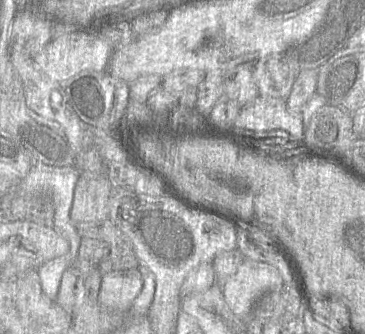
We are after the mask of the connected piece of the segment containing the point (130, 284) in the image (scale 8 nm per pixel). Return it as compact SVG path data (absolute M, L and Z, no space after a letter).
M138 269L106 273L102 276L99 305L107 310L128 313L142 287L143 278Z

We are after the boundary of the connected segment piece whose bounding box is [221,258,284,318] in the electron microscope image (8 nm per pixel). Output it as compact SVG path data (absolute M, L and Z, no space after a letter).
M244 258L235 274L229 277L222 286L224 299L230 310L238 318L249 316L253 303L266 292L280 289L284 284L283 278L274 266Z

